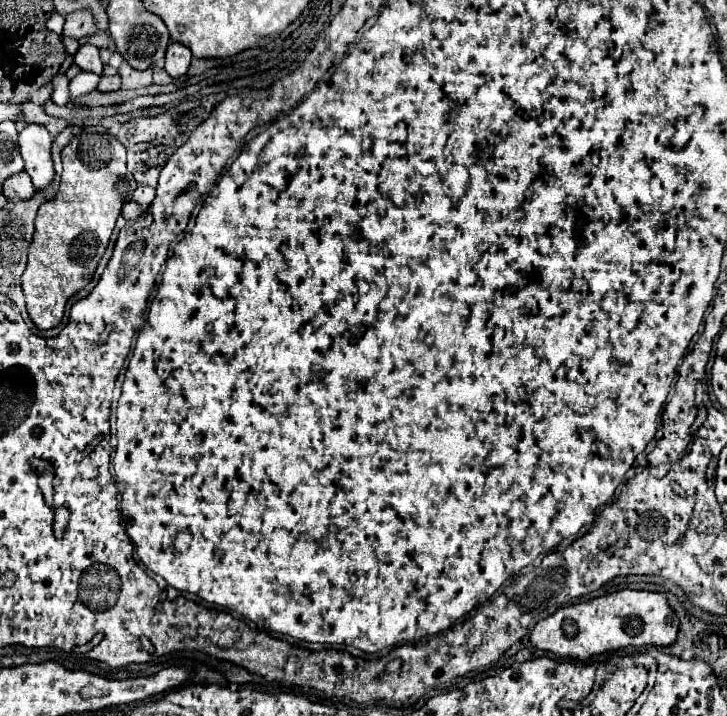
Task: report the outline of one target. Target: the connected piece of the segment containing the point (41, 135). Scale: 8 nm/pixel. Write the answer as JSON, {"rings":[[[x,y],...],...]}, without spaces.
{"rings":[[[27,125],[19,133],[19,147],[25,161],[25,171],[29,173],[37,191],[51,187],[55,179],[51,143],[53,143],[53,137],[43,125]]]}

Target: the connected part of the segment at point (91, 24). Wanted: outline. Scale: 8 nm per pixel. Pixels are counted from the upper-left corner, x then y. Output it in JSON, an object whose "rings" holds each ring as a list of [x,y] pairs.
{"rings":[[[73,11],[65,17],[65,29],[63,29],[65,37],[81,39],[81,37],[95,35],[95,33],[97,33],[97,25],[89,11]]]}

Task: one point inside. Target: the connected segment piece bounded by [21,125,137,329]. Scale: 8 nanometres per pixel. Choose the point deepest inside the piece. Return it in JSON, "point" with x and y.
{"point":[71,231]}

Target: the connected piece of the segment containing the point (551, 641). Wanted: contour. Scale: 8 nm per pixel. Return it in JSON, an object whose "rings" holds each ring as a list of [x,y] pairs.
{"rings":[[[621,589],[595,597],[591,601],[581,601],[557,609],[553,615],[537,621],[537,625],[529,633],[529,639],[537,649],[575,659],[587,659],[621,647],[667,647],[677,639],[679,631],[679,627],[671,627],[671,617],[673,609],[669,607],[663,593]]]}

